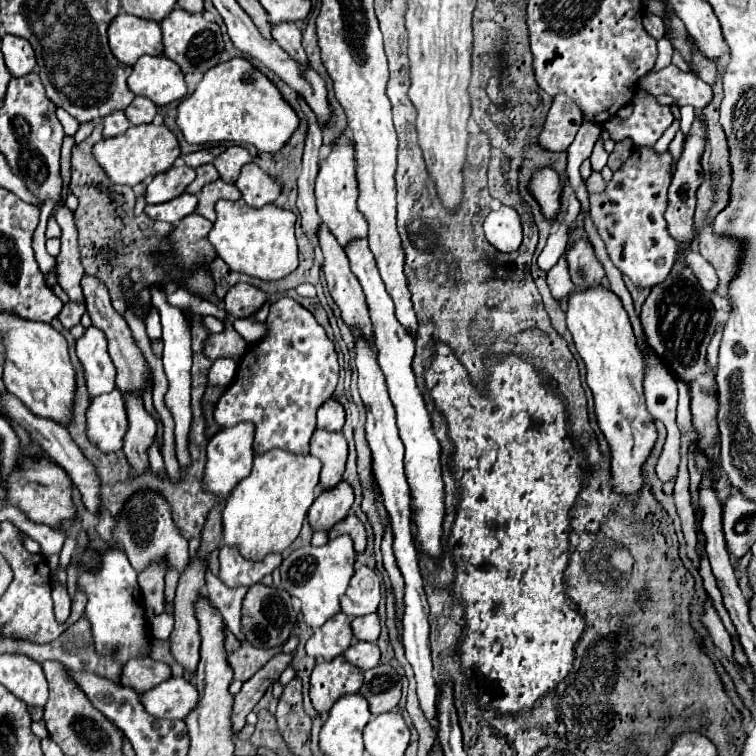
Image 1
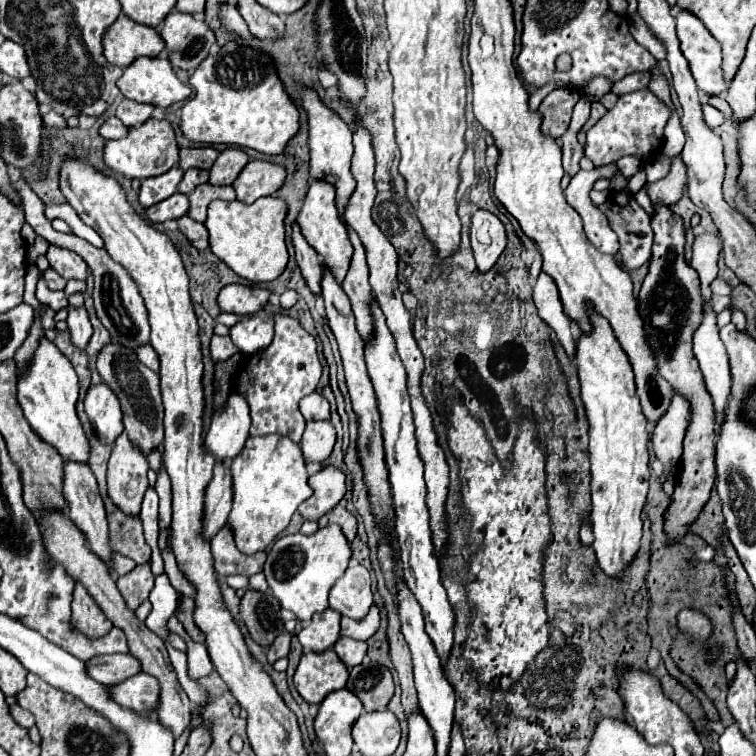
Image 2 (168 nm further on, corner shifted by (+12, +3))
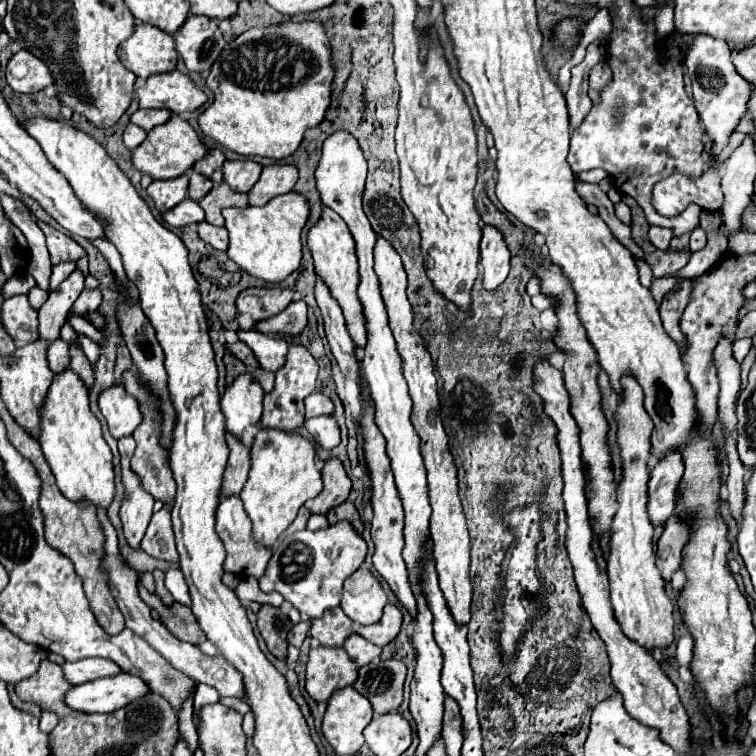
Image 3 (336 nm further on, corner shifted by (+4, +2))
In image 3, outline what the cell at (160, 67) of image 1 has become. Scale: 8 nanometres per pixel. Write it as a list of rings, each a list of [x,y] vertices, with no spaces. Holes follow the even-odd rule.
[[[178,69],[168,73],[156,73],[146,79],[146,85],[138,91],[140,107],[170,109],[170,111],[196,111],[206,103],[206,93],[200,91],[192,79]]]

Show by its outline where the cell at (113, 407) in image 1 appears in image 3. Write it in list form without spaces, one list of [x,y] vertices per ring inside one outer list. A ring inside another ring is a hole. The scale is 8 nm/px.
[[[112,385],[104,389],[98,397],[98,407],[108,421],[110,435],[114,439],[122,439],[134,433],[134,429],[140,425],[140,409],[138,401],[124,391],[122,385]]]

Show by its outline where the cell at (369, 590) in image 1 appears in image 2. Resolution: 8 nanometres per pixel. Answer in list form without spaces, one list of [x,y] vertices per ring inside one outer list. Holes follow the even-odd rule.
[[[350,566],[330,590],[330,608],[342,616],[360,620],[372,606],[370,572],[364,566]]]

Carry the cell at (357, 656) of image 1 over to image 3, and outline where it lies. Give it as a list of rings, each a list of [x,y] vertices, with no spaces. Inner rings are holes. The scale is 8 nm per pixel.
[[[352,633],[346,643],[344,643],[344,649],[346,653],[350,655],[350,659],[362,667],[362,665],[368,665],[372,659],[376,659],[380,655],[380,647],[376,647],[374,643],[362,639],[358,633]]]

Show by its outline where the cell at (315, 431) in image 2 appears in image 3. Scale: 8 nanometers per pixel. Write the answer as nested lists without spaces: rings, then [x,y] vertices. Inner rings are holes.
[[[332,415],[306,419],[304,427],[308,433],[312,433],[312,439],[322,449],[334,449],[340,443],[340,429],[338,429],[338,423]]]

